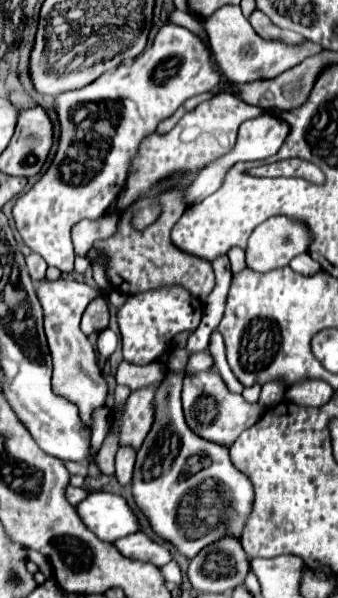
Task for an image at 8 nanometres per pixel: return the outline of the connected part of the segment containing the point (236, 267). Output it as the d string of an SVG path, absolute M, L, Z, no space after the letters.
M232 249L232 253L228 253L228 257L230 257L230 265L232 265L234 273L238 273L240 269L246 269L246 259L244 259L242 249Z

